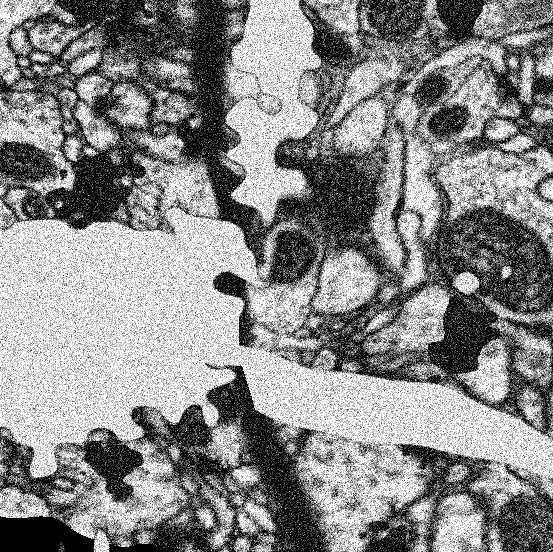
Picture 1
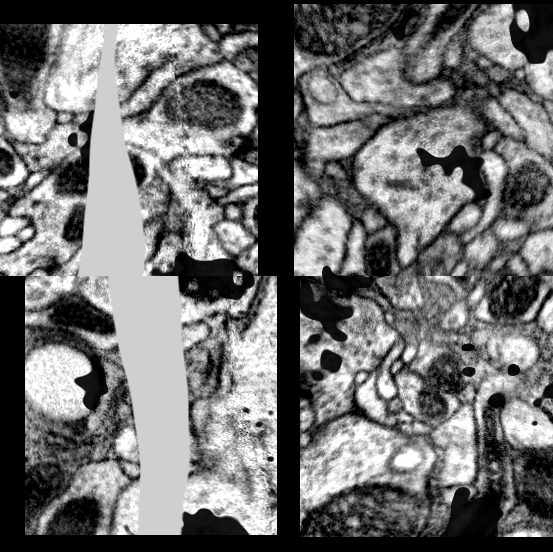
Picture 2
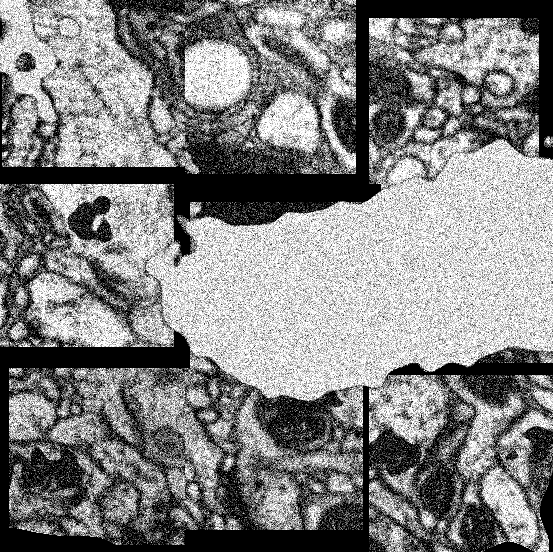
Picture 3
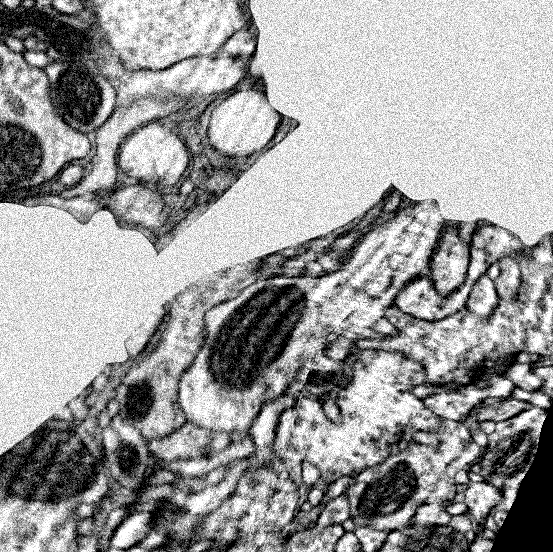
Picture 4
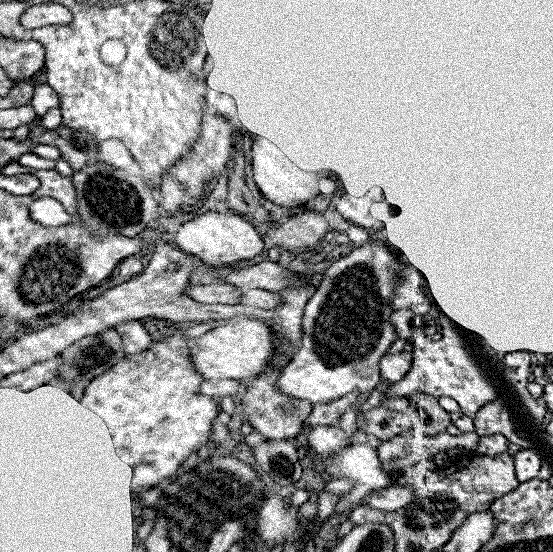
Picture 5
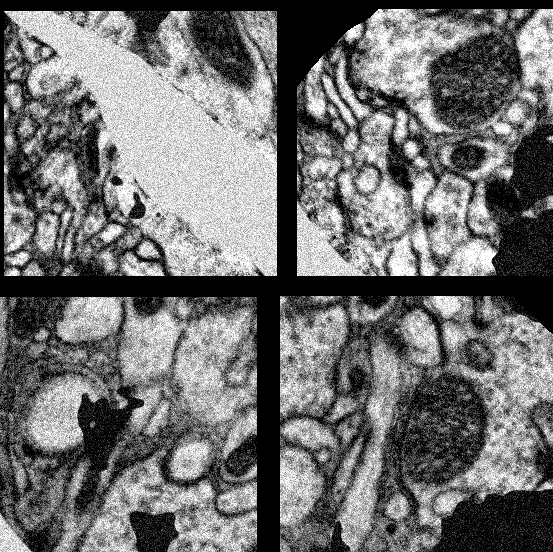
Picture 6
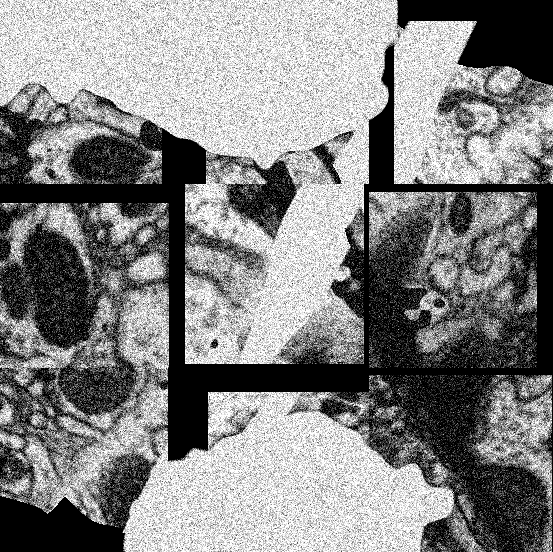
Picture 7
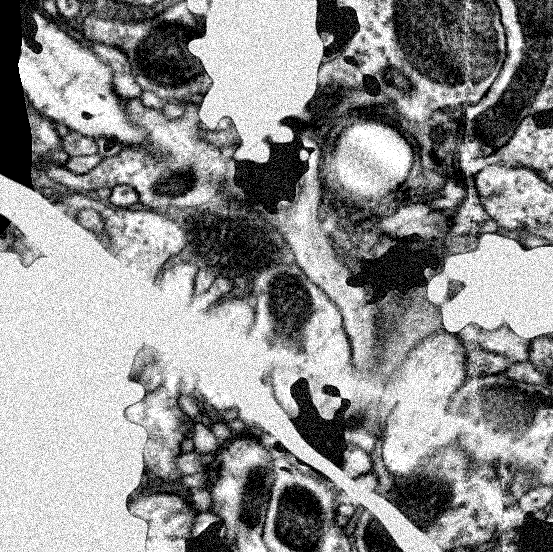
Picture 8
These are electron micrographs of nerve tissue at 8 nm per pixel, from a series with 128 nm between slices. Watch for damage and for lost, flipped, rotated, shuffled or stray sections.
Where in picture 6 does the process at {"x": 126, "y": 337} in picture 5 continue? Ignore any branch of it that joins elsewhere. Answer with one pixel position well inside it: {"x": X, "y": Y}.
{"x": 300, "y": 430}

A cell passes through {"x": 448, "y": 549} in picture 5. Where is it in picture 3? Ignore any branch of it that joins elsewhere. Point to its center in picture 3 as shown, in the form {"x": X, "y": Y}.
{"x": 24, "y": 416}

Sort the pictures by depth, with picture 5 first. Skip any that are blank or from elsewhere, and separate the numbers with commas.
5, 4, 6, 3, 2, 1, 7, 8

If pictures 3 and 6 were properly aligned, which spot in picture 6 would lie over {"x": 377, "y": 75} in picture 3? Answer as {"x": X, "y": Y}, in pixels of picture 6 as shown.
{"x": 216, "y": 311}

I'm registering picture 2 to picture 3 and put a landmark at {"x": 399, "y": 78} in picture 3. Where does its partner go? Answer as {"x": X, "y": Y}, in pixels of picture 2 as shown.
{"x": 423, "y": 369}

